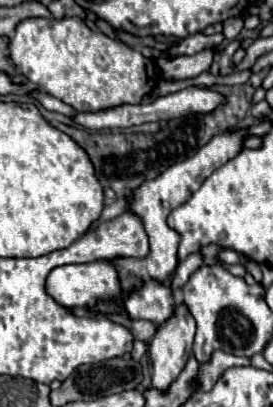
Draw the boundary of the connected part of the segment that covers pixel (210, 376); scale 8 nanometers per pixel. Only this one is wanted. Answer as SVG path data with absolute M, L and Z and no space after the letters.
M215 353L215 357L211 357L211 361L207 361L207 365L199 367L199 389L211 391L213 385L225 373L225 369L235 367L235 365L251 365L251 359L231 355L231 353Z

